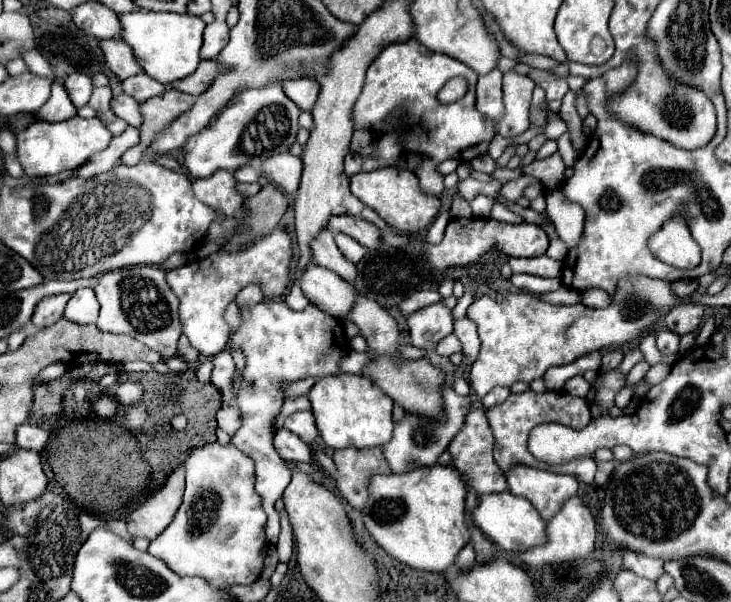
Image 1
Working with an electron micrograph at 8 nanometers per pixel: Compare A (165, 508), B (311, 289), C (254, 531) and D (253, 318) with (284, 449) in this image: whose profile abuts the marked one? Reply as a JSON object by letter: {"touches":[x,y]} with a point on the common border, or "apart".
{"A":"apart","B":"apart","C":"apart","D":{"touches":[276,450]}}

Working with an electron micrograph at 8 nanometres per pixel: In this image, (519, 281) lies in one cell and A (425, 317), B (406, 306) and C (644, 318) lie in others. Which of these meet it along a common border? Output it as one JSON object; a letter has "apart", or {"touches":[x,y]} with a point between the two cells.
{"A":"apart","B":"apart","C":{"touches":[527,292]}}

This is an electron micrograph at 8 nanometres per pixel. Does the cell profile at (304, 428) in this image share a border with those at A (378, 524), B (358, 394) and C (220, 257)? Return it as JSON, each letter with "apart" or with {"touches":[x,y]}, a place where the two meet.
{"A":"apart","B":{"touches":[315,423]},"C":"apart"}

